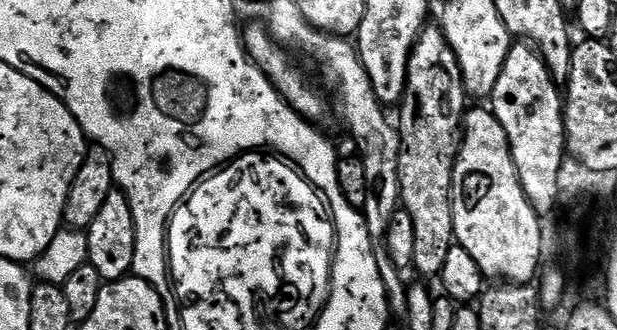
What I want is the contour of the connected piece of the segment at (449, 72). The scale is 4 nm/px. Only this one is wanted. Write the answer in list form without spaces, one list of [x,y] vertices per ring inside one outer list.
[[[439,25],[424,26],[419,40],[413,45],[409,65],[407,66],[407,88],[403,102],[398,104],[399,119],[399,202],[402,210],[409,213],[413,221],[413,257],[414,270],[424,275],[424,280],[439,277],[445,266],[445,257],[451,247],[456,246],[453,229],[453,169],[459,156],[459,147],[463,144],[463,121],[469,110],[469,96],[462,81],[462,69],[446,35]]]

